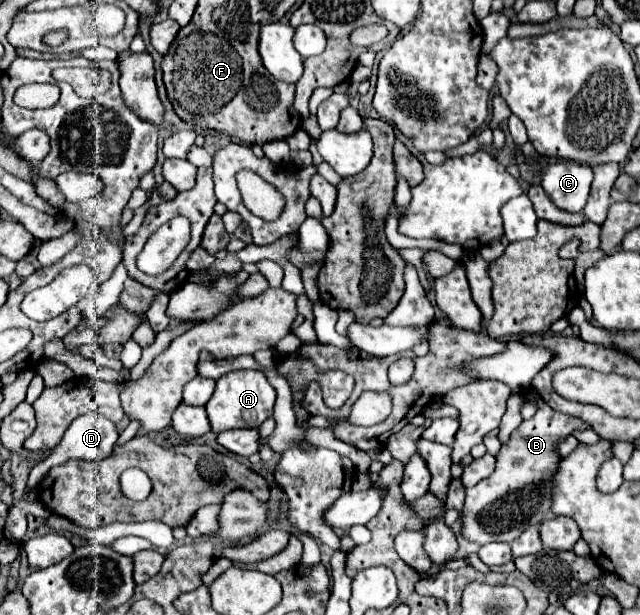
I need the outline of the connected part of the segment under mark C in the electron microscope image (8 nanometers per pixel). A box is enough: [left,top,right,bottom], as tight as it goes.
[541,161,593,213]

